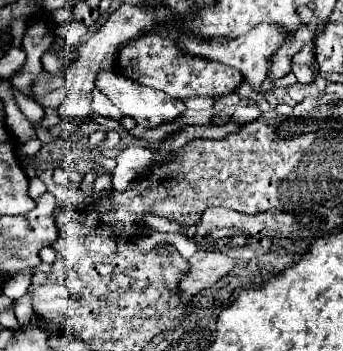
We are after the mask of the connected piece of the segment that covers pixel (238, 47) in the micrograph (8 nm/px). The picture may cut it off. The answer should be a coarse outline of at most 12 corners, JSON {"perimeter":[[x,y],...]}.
{"perimeter":[[277,22],[235,40],[179,36],[179,46],[225,66],[241,66],[261,94],[269,56],[287,40]]}

